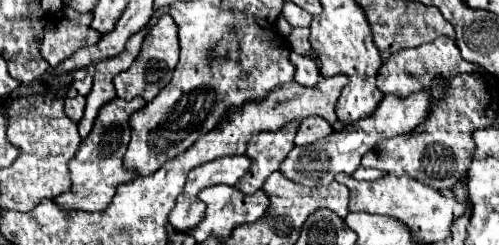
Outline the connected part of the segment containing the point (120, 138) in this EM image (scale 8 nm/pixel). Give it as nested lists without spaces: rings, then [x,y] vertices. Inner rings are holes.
[[[114,98],[106,106],[102,106],[90,136],[86,136],[82,140],[74,160],[70,160],[70,164],[68,164],[70,180],[72,180],[70,192],[54,198],[54,202],[62,210],[86,210],[86,212],[104,210],[104,208],[108,208],[108,204],[110,204],[110,200],[116,192],[116,186],[136,178],[134,172],[126,172],[126,168],[122,164],[122,158],[124,158],[124,152],[126,152],[128,140],[130,140],[128,120],[144,104],[146,102],[142,98],[134,98],[130,102],[122,100],[122,98]]]

